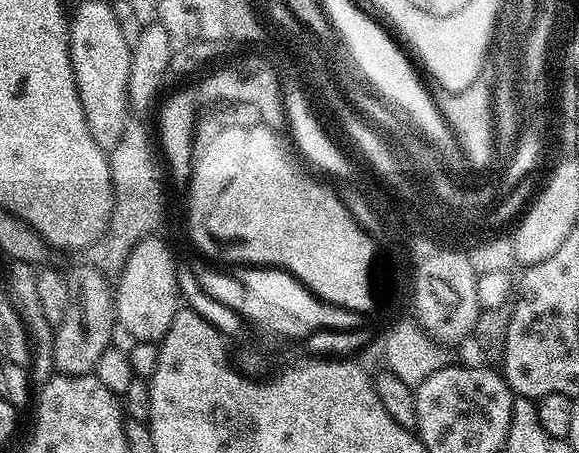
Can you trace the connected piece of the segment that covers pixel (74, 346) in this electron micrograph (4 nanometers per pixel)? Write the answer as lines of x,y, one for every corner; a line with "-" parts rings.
83,264
80,268
75,268
72,272
69,272
71,301
69,302
69,310
65,310
65,318
62,324
55,328
55,355
53,357
53,363
59,367
56,369
64,376
88,375
101,358
101,354
105,354
105,350
112,347
111,335
117,332
113,284
100,269
99,272
95,268
90,268
87,264

